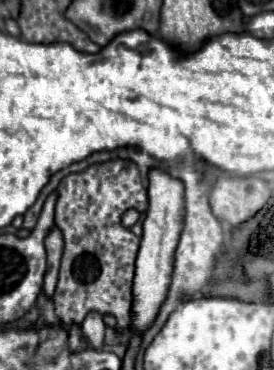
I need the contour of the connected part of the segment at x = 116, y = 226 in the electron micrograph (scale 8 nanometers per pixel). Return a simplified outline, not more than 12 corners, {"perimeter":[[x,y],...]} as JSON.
{"perimeter":[[132,162],[60,182],[64,254],[52,300],[66,328],[88,312],[132,326],[148,208]]}

